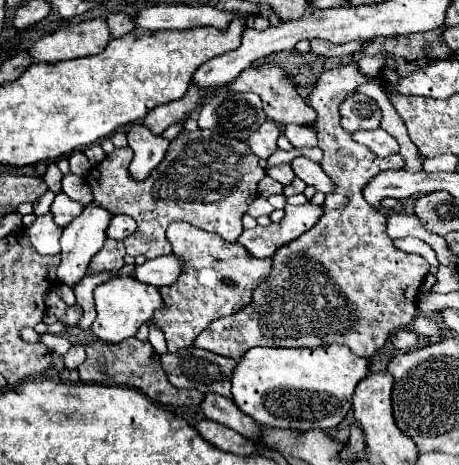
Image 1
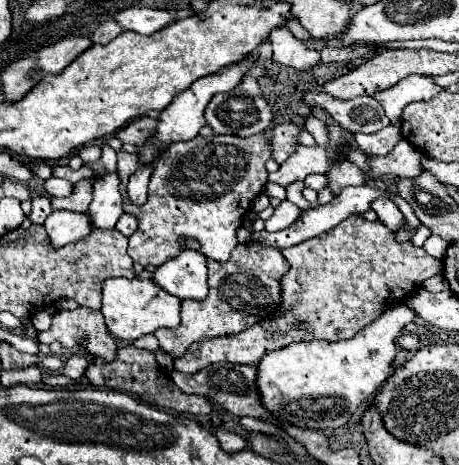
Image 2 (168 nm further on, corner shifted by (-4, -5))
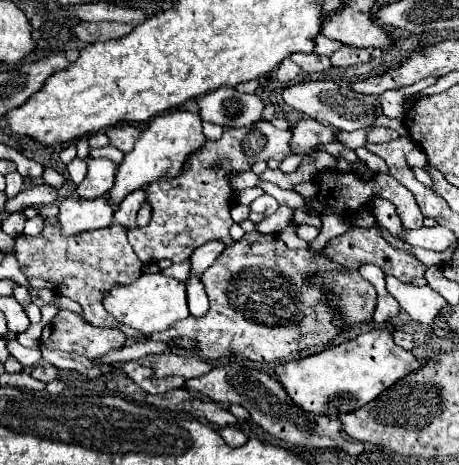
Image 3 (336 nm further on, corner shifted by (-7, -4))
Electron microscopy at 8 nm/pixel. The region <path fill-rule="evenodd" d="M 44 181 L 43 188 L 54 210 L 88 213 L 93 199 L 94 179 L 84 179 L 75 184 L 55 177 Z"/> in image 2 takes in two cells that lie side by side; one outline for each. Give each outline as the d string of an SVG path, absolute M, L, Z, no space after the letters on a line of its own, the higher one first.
M51 177L44 181L45 184L43 184L43 188L49 195L50 199L69 196L71 192L73 192L72 182L68 182L65 179Z
M84 179L73 184L73 192L69 196L51 199L54 210L88 213L93 199L94 179Z

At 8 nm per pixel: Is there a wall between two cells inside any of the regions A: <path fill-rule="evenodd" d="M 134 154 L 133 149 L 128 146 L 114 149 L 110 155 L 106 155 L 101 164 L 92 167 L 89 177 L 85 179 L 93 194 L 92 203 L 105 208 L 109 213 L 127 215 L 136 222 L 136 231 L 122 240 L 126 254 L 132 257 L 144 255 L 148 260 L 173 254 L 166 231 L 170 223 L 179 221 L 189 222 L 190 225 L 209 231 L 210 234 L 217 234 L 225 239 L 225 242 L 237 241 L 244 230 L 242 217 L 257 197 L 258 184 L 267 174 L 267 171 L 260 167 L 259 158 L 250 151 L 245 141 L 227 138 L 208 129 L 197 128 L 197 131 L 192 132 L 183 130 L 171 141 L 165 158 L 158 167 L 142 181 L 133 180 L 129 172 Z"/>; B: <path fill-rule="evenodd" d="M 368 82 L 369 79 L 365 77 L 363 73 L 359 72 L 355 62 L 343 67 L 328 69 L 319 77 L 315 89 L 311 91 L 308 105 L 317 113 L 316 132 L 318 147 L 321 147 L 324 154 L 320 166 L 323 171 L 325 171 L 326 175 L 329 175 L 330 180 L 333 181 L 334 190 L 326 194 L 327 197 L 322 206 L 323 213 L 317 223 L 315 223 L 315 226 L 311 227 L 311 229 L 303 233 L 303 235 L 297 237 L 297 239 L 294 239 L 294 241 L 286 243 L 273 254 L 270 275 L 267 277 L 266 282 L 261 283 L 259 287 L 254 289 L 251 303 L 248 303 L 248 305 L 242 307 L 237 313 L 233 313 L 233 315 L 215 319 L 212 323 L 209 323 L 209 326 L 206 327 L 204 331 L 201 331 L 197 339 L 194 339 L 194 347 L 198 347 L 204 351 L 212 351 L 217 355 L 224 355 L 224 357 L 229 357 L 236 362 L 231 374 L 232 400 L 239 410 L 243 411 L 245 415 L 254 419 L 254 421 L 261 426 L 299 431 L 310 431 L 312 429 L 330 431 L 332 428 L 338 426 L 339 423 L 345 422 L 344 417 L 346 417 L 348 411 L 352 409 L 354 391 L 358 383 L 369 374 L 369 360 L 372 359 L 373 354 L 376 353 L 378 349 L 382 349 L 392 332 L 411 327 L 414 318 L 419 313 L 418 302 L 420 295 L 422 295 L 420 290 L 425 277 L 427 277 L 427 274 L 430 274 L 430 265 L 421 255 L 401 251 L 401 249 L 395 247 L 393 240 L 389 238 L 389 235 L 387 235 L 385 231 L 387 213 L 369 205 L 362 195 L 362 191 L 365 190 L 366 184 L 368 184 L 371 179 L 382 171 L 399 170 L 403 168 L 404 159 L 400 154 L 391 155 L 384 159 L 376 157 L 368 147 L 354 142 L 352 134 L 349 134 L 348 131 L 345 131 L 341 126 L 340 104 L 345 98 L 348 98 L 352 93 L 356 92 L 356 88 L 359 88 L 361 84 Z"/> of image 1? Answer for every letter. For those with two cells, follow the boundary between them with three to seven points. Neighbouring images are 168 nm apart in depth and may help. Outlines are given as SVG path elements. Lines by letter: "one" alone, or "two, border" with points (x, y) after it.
A: one
B: two, border (369, 359), (356, 354), (344, 344), (334, 343), (314, 348), (253, 346), (236, 362)

